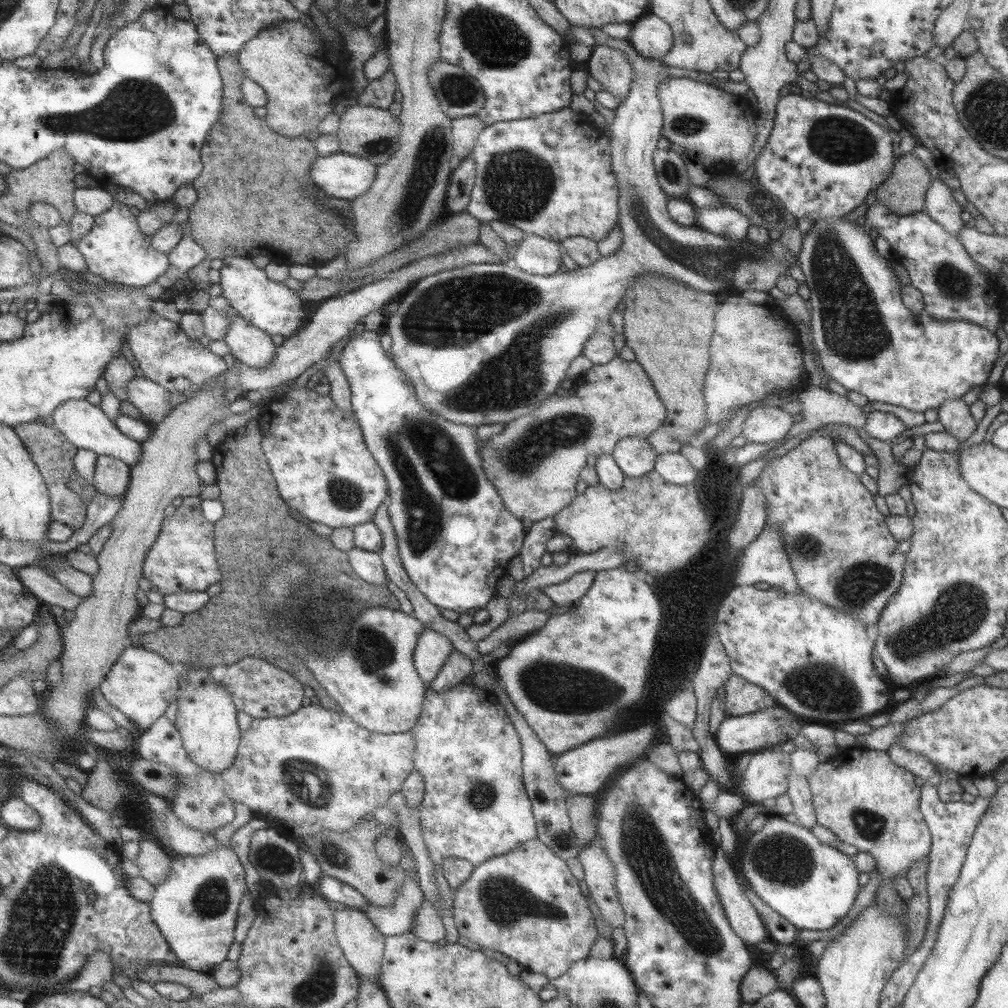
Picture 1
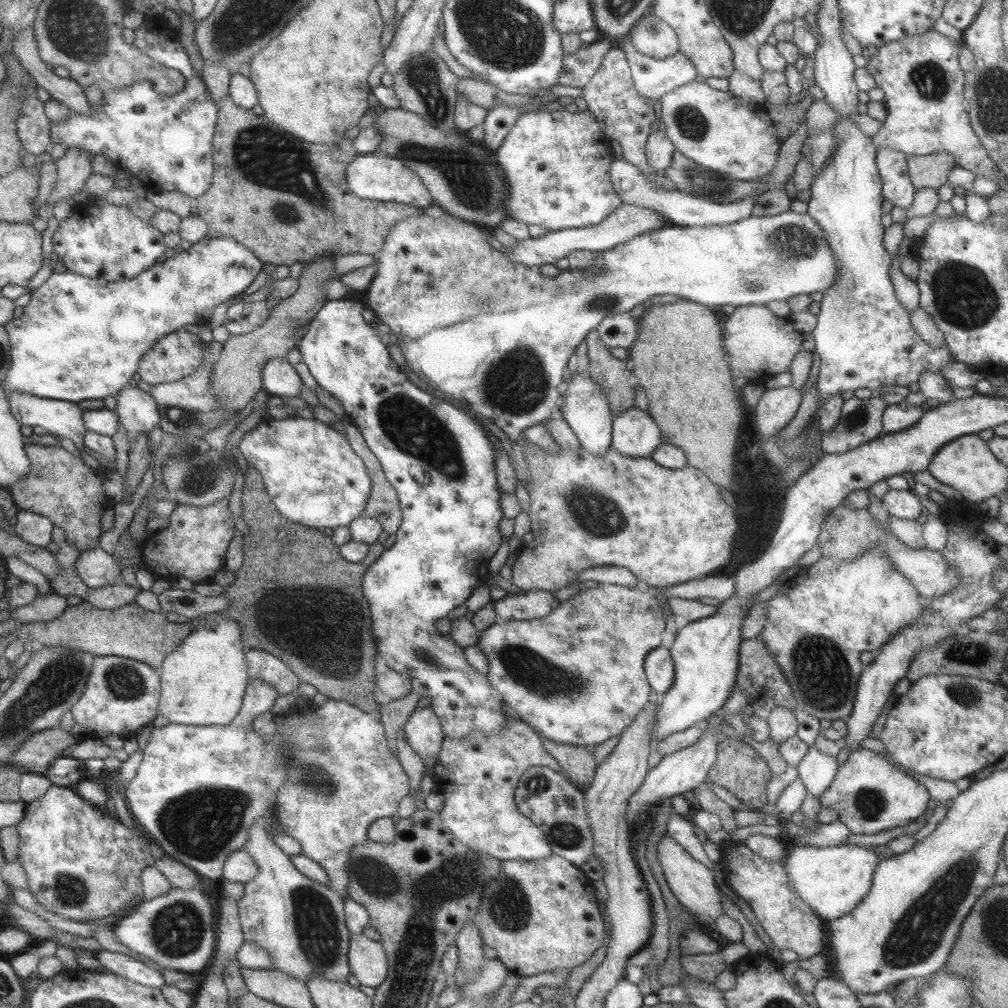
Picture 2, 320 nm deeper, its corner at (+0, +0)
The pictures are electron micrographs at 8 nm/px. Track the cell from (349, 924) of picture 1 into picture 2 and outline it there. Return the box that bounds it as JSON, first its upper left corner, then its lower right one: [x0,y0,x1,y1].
[347,934,387,988]

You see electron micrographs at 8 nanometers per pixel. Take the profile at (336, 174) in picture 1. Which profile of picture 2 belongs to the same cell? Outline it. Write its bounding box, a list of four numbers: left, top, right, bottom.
[346,150,431,210]

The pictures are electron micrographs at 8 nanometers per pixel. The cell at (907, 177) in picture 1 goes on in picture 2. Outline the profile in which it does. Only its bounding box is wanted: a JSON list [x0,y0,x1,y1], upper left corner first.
[907,152,956,189]

